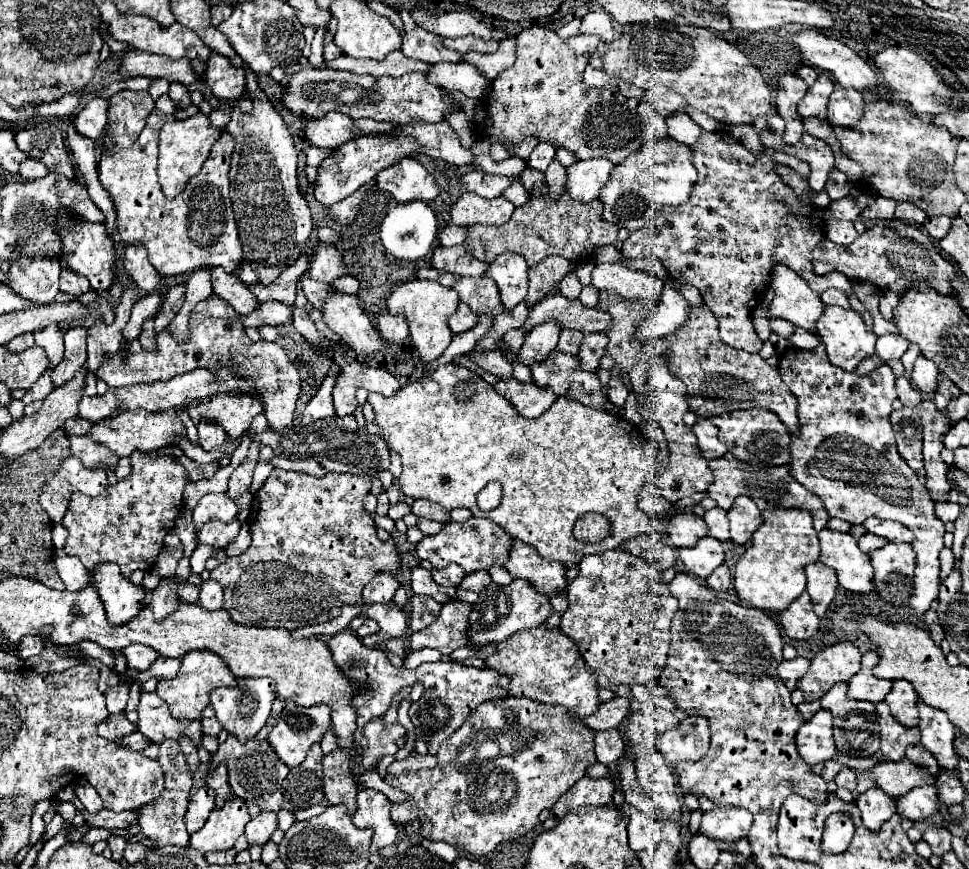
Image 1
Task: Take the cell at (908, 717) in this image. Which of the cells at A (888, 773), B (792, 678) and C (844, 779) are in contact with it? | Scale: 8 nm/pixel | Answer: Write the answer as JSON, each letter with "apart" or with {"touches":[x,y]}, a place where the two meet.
{"A":"apart","B":"apart","C":"apart"}

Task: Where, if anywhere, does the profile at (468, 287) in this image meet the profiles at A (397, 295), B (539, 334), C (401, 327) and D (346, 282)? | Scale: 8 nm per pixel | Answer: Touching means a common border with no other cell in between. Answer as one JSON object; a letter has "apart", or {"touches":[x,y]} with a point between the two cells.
{"A":{"touches":[457,294]},"B":"apart","C":"apart","D":"apart"}

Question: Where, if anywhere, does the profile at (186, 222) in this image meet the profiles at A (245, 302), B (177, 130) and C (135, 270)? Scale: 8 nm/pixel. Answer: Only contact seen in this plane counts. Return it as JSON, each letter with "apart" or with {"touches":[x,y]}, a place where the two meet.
{"A":{"touches":[223,268]},"B":{"touches":[191,177]},"C":{"touches":[146,256]}}

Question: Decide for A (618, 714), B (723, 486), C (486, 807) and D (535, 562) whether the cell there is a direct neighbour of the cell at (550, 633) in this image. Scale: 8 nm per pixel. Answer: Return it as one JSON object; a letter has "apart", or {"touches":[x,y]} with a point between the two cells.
{"A":{"touches":[592,712]},"B":"apart","C":{"touches":[549,704]},"D":"apart"}

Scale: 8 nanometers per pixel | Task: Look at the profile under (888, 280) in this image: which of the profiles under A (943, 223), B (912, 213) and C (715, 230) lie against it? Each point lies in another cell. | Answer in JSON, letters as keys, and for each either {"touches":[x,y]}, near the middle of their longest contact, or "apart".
{"A":{"touches":[931,237]},"B":{"touches":[904,221]},"C":{"touches":[828,272]}}

